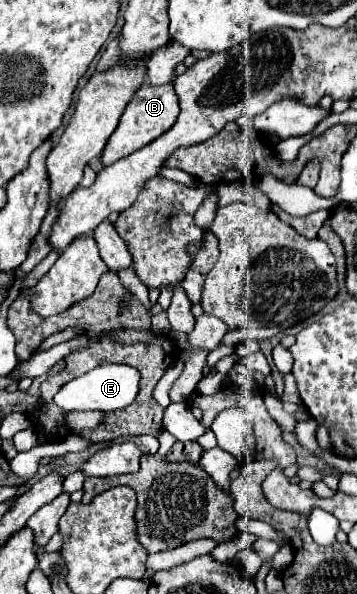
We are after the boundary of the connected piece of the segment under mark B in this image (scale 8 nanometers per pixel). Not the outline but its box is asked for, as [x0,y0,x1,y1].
[101,83,179,167]

